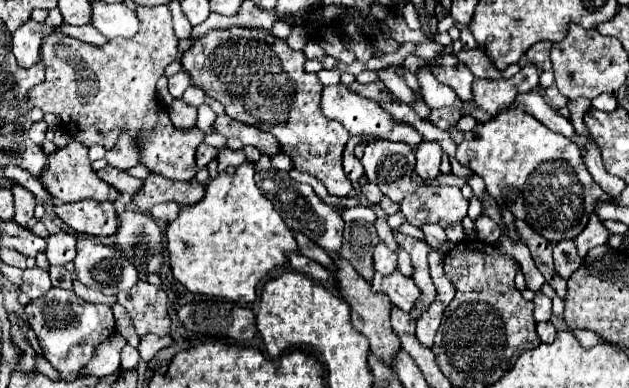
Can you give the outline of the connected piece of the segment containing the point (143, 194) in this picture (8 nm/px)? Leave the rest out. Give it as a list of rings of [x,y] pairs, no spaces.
[[[150,173],[142,181],[142,187],[140,187],[140,191],[136,191],[132,201],[140,211],[148,211],[156,203],[164,203],[164,201],[174,201],[178,205],[198,203],[198,199],[202,199],[204,191],[206,191],[204,185],[198,183],[196,179],[172,181],[158,173]]]

